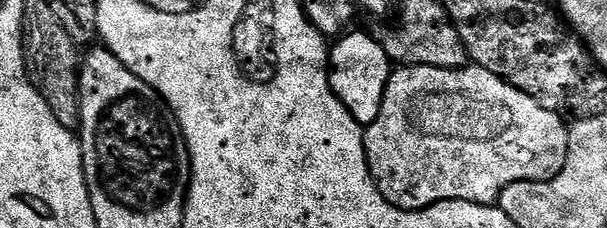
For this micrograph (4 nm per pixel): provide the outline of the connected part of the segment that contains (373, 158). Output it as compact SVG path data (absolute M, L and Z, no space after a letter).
M465 64L459 70L447 70L433 66L400 66L389 73L386 92L382 96L382 108L378 112L378 120L371 122L365 129L364 147L368 153L368 171L372 173L376 186L391 206L396 206L400 210L421 210L427 206L450 200L473 202L479 206L495 206L500 201L500 194L510 184L549 182L554 176L558 176L558 172L562 172L568 151L568 127L569 123L559 114L542 108L538 100L526 96L526 92L514 88L509 82L503 82L501 78L494 76L494 72L486 72L486 68L481 66Z

